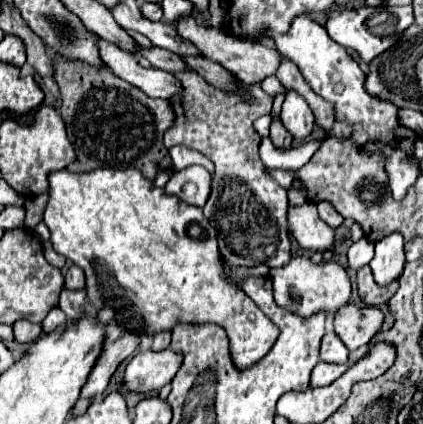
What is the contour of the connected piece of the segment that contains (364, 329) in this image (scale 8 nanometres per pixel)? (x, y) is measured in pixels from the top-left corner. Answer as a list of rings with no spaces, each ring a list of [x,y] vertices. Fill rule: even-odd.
[[[346,304],[334,316],[334,330],[344,346],[352,352],[366,346],[378,332],[384,322],[384,314],[380,308],[364,306],[358,308],[354,304]]]

